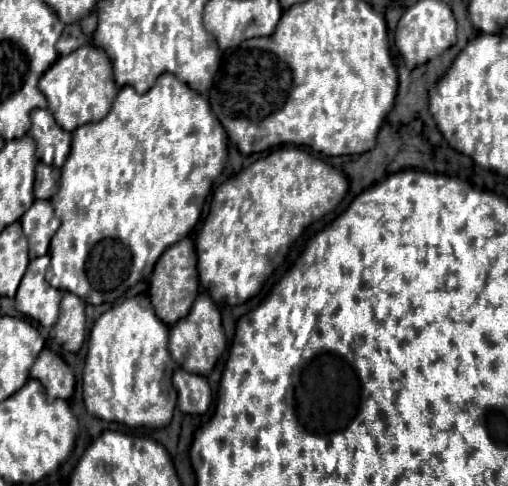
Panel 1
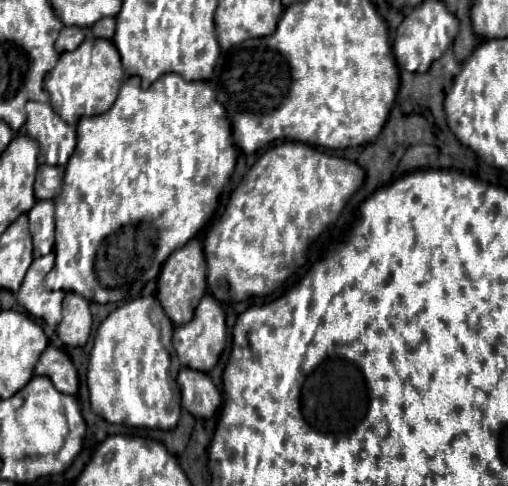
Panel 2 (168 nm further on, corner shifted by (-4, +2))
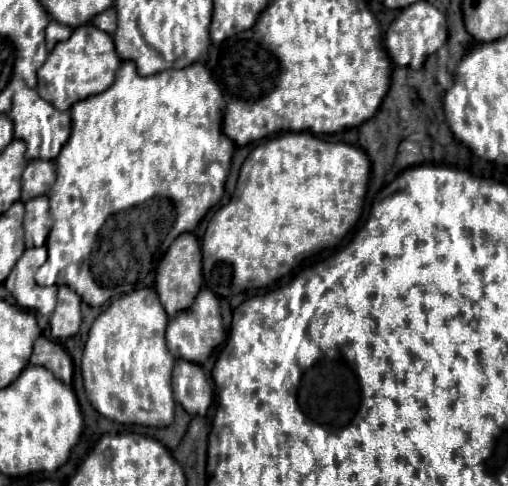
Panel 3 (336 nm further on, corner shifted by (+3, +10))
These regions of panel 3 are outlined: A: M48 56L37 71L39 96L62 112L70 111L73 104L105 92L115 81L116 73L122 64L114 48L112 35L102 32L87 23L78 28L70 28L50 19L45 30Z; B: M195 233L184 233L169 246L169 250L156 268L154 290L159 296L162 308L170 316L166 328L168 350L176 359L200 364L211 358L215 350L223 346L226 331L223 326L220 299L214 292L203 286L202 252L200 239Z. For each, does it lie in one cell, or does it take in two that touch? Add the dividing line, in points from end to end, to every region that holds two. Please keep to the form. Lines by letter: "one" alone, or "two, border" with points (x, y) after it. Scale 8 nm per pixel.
A: two, border (73, 28), (71, 35), (58, 42), (50, 51)
B: two, border (203, 286), (188, 307), (170, 317)

